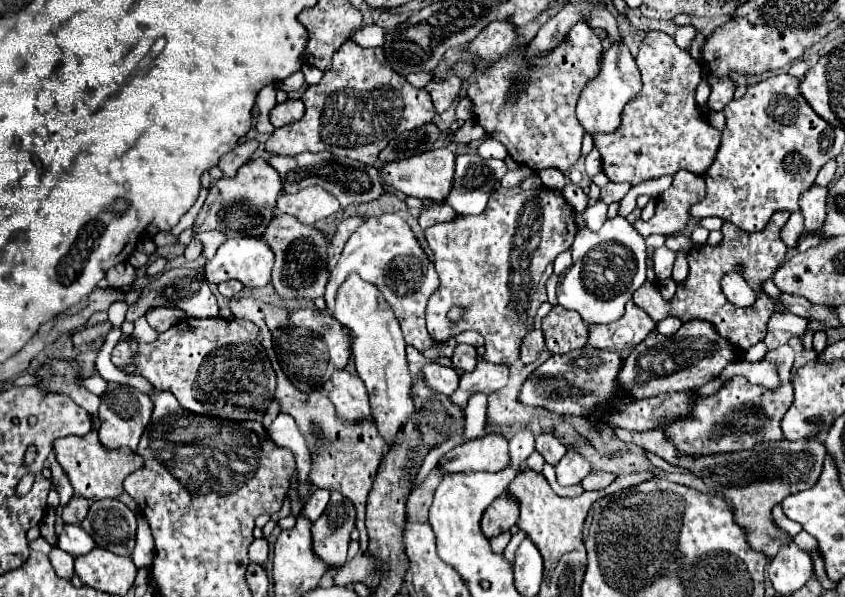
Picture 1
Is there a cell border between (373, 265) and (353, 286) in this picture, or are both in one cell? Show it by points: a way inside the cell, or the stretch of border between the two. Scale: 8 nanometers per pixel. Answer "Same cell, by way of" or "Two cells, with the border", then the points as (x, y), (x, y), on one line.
Two cells, with the border (334, 317), (337, 292), (341, 284), (347, 280), (348, 275), (354, 273), (357, 273), (364, 281), (374, 284), (390, 306)

